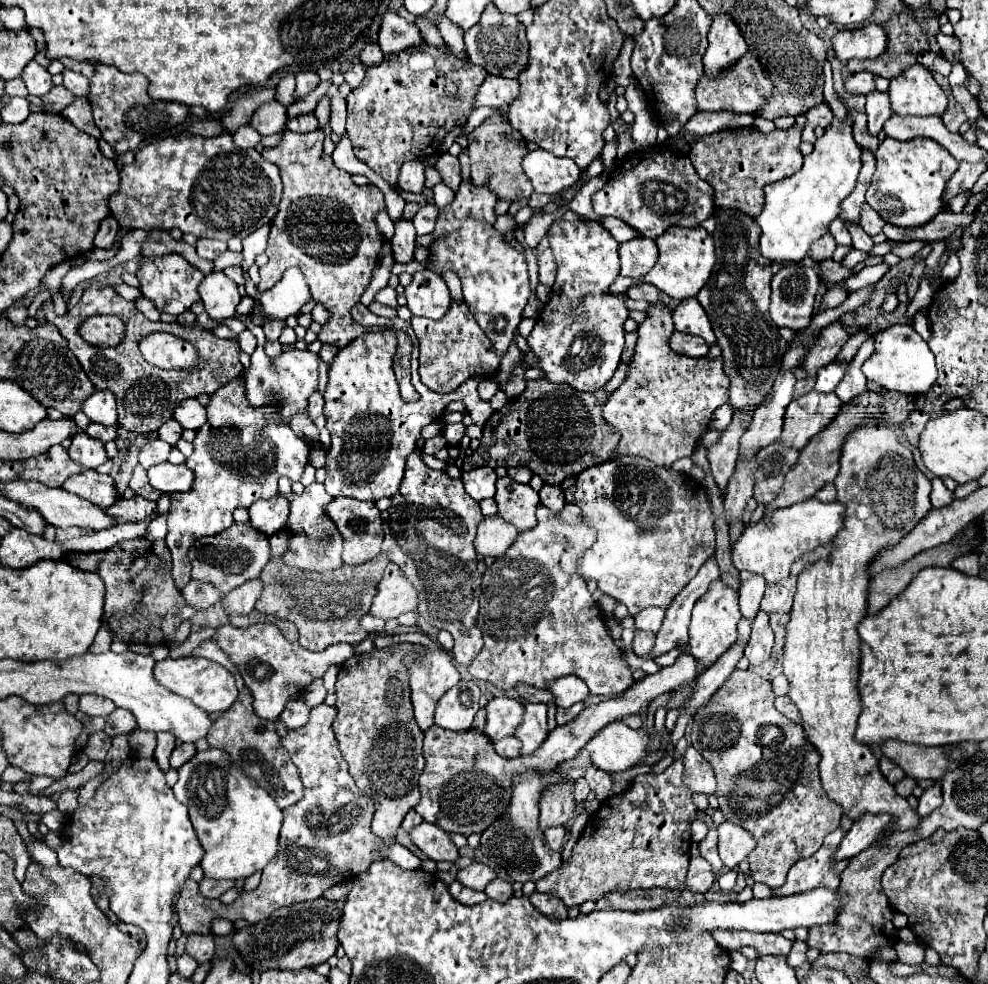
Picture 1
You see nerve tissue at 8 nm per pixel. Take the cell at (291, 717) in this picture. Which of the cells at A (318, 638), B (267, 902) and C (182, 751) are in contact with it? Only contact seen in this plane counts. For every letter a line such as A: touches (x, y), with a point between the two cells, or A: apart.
A: apart
B: touches (304, 724)
C: apart

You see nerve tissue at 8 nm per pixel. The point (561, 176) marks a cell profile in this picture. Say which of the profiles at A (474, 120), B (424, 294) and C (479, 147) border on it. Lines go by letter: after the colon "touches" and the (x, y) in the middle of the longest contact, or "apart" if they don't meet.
A: apart
B: apart
C: touches (525, 173)

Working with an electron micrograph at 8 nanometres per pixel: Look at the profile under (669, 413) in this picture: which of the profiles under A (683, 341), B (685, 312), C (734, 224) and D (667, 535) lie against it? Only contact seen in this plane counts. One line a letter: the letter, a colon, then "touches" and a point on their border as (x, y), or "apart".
A: touches (682, 354)
B: touches (673, 321)
C: touches (728, 378)
D: touches (646, 459)

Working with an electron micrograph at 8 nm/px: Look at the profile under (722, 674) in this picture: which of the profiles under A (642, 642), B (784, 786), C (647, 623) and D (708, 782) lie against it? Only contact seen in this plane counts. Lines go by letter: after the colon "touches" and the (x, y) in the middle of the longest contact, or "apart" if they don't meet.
A: apart
B: touches (716, 690)
C: apart
D: apart

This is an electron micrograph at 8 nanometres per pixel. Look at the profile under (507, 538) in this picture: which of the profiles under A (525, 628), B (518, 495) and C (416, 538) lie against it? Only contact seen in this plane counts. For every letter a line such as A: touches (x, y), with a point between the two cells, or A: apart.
A: touches (509, 547)
B: touches (508, 522)
C: touches (476, 534)

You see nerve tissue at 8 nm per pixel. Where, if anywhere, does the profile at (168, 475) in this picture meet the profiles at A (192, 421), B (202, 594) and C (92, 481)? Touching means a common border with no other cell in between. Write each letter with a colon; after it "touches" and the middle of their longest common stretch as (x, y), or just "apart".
A: apart
B: apart
C: apart

